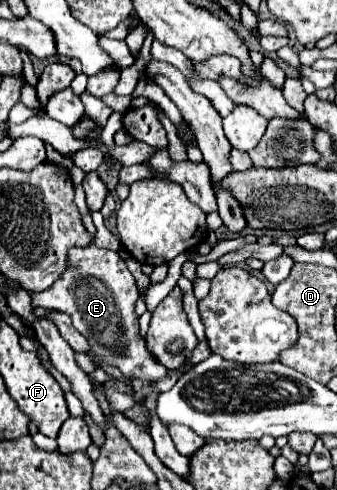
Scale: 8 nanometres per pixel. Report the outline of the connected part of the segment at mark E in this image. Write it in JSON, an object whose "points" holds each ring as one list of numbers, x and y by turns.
{"points":[[94,243,88,247,72,247,68,251,66,271,60,279,50,289,32,293,32,299,34,307,68,313,74,327,88,339,92,357,104,365,116,367,126,381,132,383,134,379,140,379,144,383,156,383,170,375,170,369,150,355,146,341,140,335,140,317,134,313,138,301,136,279,118,253,100,249]]}

